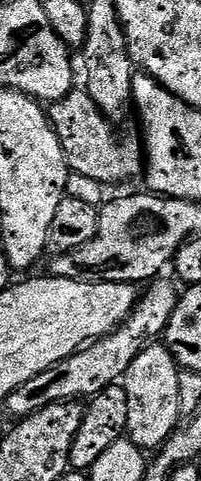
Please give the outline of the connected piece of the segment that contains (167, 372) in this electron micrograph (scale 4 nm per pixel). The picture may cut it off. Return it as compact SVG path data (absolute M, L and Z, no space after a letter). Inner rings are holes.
M156 341L139 354L123 374L121 386L129 397L129 421L126 438L144 449L158 449L177 430L181 423L178 377L181 368L171 350Z

